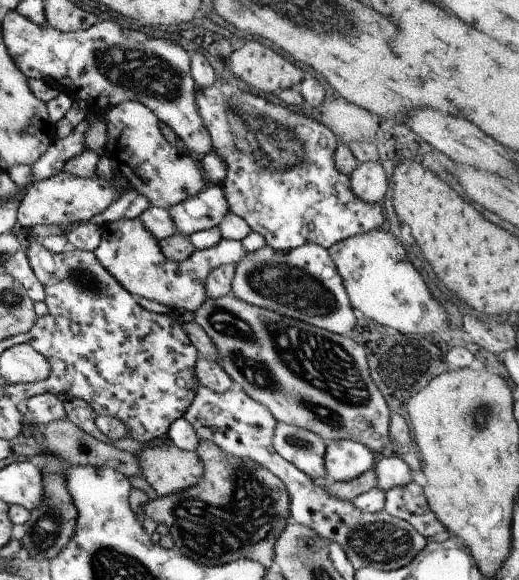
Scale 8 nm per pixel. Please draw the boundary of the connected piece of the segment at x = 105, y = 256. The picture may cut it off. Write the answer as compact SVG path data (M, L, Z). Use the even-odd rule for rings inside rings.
M120 219L100 227L101 239L93 250L96 260L104 270L135 297L154 300L171 311L189 310L192 313L204 302L204 283L208 273L225 264L236 264L245 254L241 242L220 239L207 249L194 249L194 252L180 262L167 259L158 246L158 241L145 229L141 220Z

